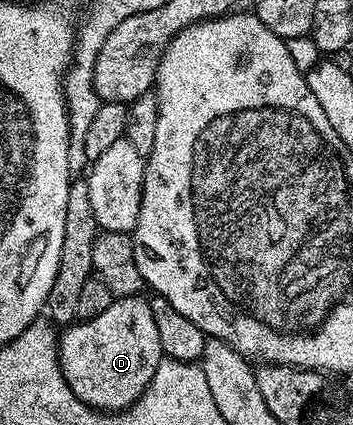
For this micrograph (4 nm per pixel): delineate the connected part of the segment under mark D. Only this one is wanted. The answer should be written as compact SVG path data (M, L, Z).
M143 295L112 300L101 315L66 326L58 334L57 342L59 369L65 383L91 409L128 409L143 394L144 387L153 379L153 371L164 360L151 302Z

